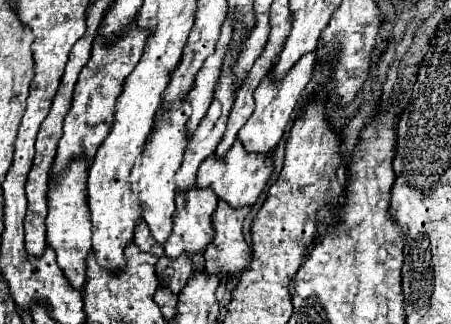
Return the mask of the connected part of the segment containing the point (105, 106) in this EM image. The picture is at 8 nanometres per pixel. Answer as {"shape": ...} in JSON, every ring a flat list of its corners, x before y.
{"shape":[[132,23,130,31,124,37,116,39,112,45,106,45,102,37,94,39,92,57,78,77,72,107,64,119,64,135,58,143,58,153,54,159,52,173,60,173,72,159,78,157,86,157,88,161,92,161,92,157,96,155,98,147,102,145,102,141,110,131,110,123,114,121,116,99,122,93,122,83,140,61,148,35,150,35,148,31,142,31,136,27,136,23]]}

